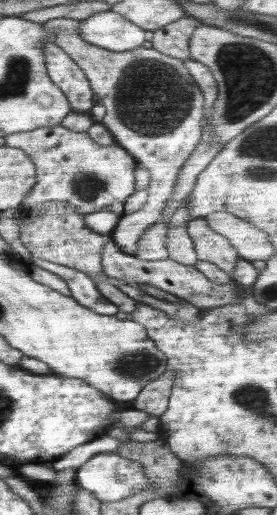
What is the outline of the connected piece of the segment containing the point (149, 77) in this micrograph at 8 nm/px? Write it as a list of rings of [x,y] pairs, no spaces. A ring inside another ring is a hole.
[[[56,18],[46,22],[45,30],[55,36],[53,43],[73,58],[73,62],[85,74],[91,91],[106,109],[106,115],[100,123],[109,130],[117,145],[133,155],[138,162],[141,162],[141,165],[145,166],[150,174],[145,204],[132,215],[121,216],[117,228],[111,232],[111,237],[119,249],[133,255],[137,250],[137,242],[141,240],[145,230],[151,228],[153,224],[157,224],[164,216],[164,211],[172,198],[173,188],[177,184],[179,172],[198,146],[204,117],[204,96],[181,60],[171,58],[167,54],[161,54],[153,47],[141,46],[130,51],[111,51],[101,48],[101,46],[95,46],[85,39],[81,39],[81,35],[79,35],[81,31],[79,31],[79,23],[77,22],[79,20]]]

